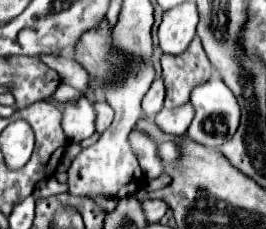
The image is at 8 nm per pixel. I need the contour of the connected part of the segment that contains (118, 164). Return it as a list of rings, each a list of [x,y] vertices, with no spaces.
[[[100,26],[90,28],[84,32],[84,36],[78,40],[74,48],[74,60],[82,64],[92,78],[98,78],[104,86],[104,98],[116,112],[112,126],[98,138],[96,144],[90,148],[84,148],[70,164],[68,168],[68,192],[74,196],[94,196],[94,194],[104,194],[104,196],[116,196],[124,198],[132,192],[132,184],[144,184],[144,174],[138,166],[136,154],[132,152],[130,146],[130,132],[138,118],[142,116],[140,102],[144,94],[148,92],[150,84],[156,78],[156,68],[152,60],[148,58],[132,58],[124,52],[120,52],[114,46],[112,40],[112,28],[108,32],[102,32]]]

